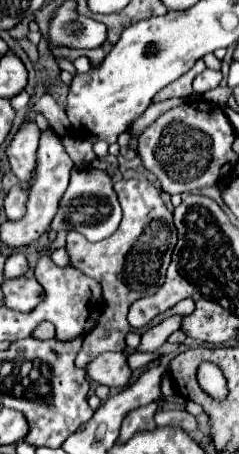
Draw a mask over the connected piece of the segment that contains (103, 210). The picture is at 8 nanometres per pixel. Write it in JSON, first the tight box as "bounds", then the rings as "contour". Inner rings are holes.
{"bounds":[50,167,122,241],"contour":[[[74,167],[70,173],[70,185],[60,199],[60,207],[58,207],[58,213],[50,229],[52,231],[60,231],[60,229],[72,231],[74,229],[82,233],[88,241],[100,241],[100,239],[110,237],[118,229],[120,219],[122,219],[122,209],[112,189],[112,177],[102,169]]]}

